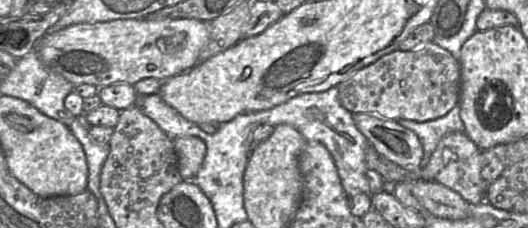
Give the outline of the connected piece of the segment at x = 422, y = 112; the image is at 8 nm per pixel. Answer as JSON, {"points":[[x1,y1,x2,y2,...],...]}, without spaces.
{"points":[[427,42,409,51,394,50,336,87,340,104,352,114,375,114,395,121,429,121,446,115,459,103,461,67,449,51]]}

